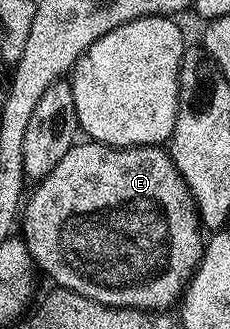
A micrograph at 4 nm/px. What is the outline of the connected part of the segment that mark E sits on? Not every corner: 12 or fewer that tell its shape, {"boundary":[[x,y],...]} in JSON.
{"boundary":[[74,143],[25,202],[33,262],[166,309],[204,248],[165,148]]}

